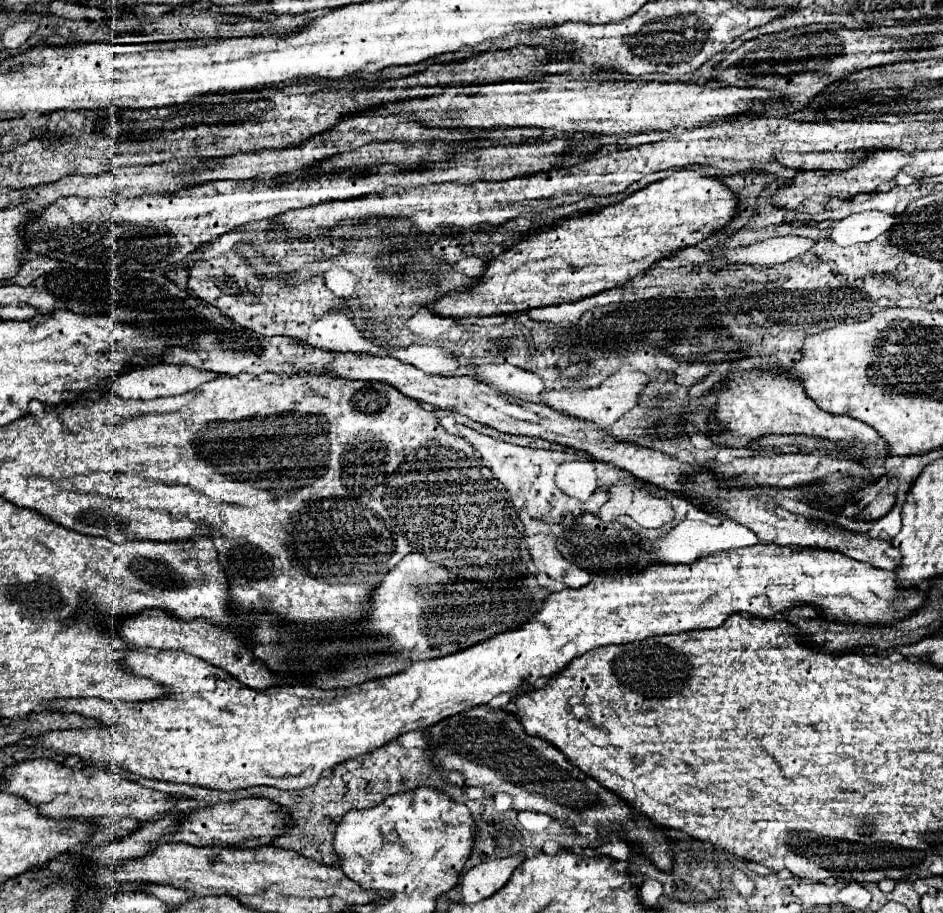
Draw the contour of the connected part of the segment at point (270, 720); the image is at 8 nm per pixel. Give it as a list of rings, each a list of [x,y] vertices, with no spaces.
[[[757,544],[729,552],[715,552],[693,564],[659,564],[635,574],[595,574],[591,584],[585,588],[565,588],[561,592],[553,592],[543,602],[543,608],[537,612],[537,616],[529,620],[529,624],[517,628],[517,632],[493,636],[487,642],[455,652],[453,656],[423,660],[411,664],[411,668],[397,676],[387,676],[385,680],[369,680],[369,684],[359,684],[353,688],[321,690],[300,684],[283,684],[257,692],[241,684],[229,672],[215,668],[205,660],[197,660],[195,656],[189,656],[185,652],[133,648],[125,654],[125,668],[137,676],[151,678],[171,688],[173,694],[169,698],[149,702],[119,702],[97,698],[51,700],[49,706],[53,710],[77,712],[87,718],[95,718],[105,728],[51,731],[45,736],[39,736],[39,742],[55,752],[79,756],[82,762],[110,764],[111,770],[121,766],[143,778],[183,782],[223,792],[251,786],[273,786],[279,790],[309,788],[315,786],[321,774],[325,770],[331,770],[331,766],[367,756],[377,748],[397,740],[401,734],[423,730],[449,716],[487,704],[503,692],[517,692],[523,684],[533,684],[537,678],[549,678],[561,672],[573,658],[579,658],[597,646],[625,644],[661,634],[717,628],[735,612],[769,620],[787,608],[803,604],[817,608],[825,620],[845,620],[879,628],[891,626],[897,620],[911,616],[925,604],[925,600],[927,596],[917,586],[899,584],[895,572],[873,568],[871,564],[847,558],[841,552],[805,546]]]

